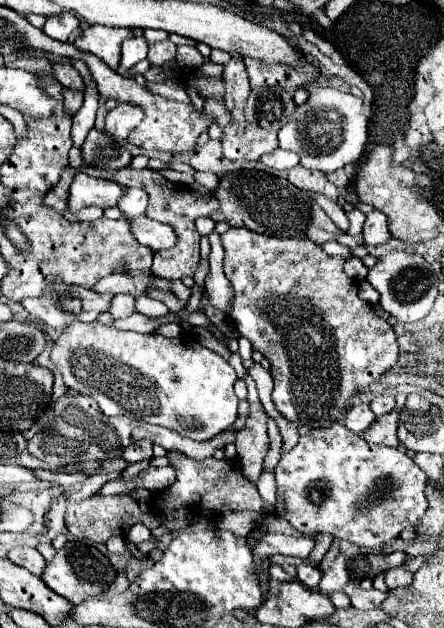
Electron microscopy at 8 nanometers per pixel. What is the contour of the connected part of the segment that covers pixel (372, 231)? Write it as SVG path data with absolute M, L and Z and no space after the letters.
M370 211L366 215L366 223L364 223L364 243L366 245L380 245L386 243L392 235L388 231L388 223L386 223L386 215L382 211Z

